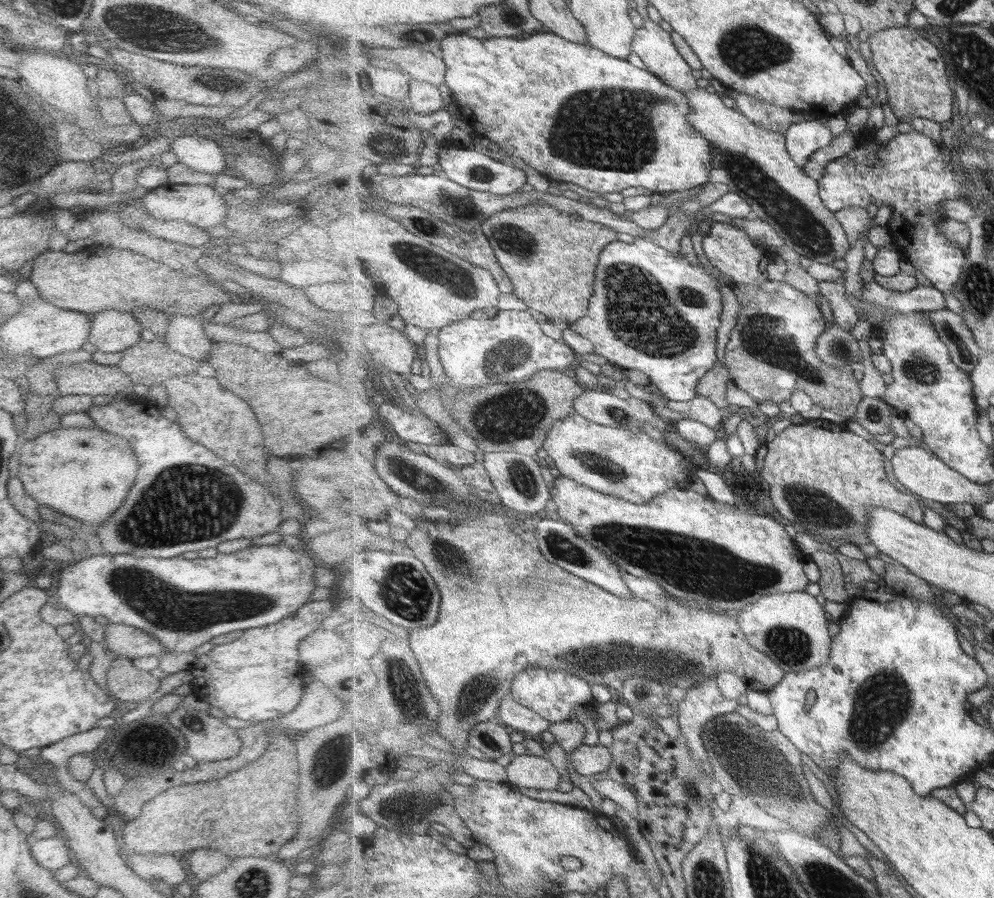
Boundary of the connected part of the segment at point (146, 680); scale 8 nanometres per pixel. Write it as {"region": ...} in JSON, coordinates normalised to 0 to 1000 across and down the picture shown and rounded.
{"region":[[[116,732],[107,748],[107,769],[113,777],[118,777],[123,783],[130,782],[131,785],[138,785],[152,775],[160,765],[161,755],[154,753],[149,747],[140,746],[132,739],[133,735]]]}

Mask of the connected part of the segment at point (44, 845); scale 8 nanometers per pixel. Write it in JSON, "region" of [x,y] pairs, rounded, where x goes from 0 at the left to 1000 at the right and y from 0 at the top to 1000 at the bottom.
{"region":[[[62,930],[32,935],[28,943],[33,958],[41,967],[55,971],[70,960],[71,949]]]}

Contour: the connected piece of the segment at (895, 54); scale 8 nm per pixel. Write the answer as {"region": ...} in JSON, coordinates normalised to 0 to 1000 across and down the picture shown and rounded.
{"region":[[[898,30],[887,33],[873,43],[877,69],[891,92],[893,114],[900,131],[914,129],[933,131],[941,136],[955,136],[961,118],[961,102],[955,96],[951,67],[941,49],[937,49],[919,30]]]}

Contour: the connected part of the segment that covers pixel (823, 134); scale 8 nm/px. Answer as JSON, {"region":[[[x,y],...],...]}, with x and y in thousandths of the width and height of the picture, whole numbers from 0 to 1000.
{"region":[[[829,133],[804,135],[795,140],[790,150],[793,168],[807,187],[821,167],[834,163],[838,158],[836,143],[832,137],[830,138]]]}

